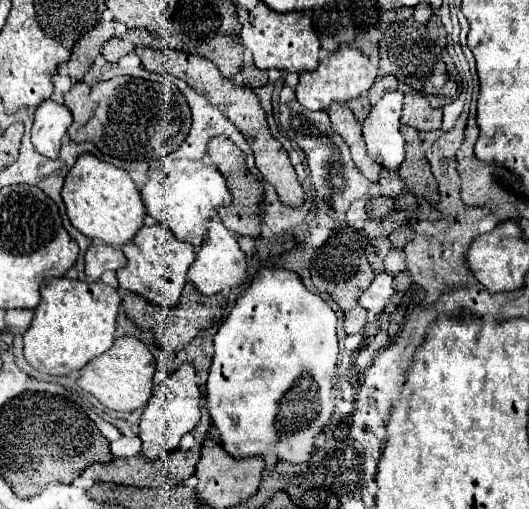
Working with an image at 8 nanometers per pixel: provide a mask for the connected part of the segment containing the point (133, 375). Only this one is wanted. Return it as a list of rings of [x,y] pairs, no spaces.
[[[133,335],[117,337],[113,347],[99,357],[95,357],[91,363],[87,363],[81,369],[81,377],[77,385],[97,397],[105,407],[115,411],[135,411],[147,405],[153,393],[153,373],[155,373],[157,361],[149,353],[149,349]]]

